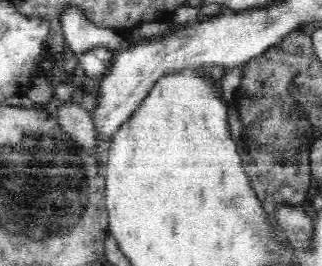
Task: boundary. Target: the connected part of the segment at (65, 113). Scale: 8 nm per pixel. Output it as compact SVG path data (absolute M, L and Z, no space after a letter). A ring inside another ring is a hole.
M62 102L57 104L54 114L61 129L74 144L82 146L86 154L94 157L96 154L95 130L91 126L90 113L79 103Z

